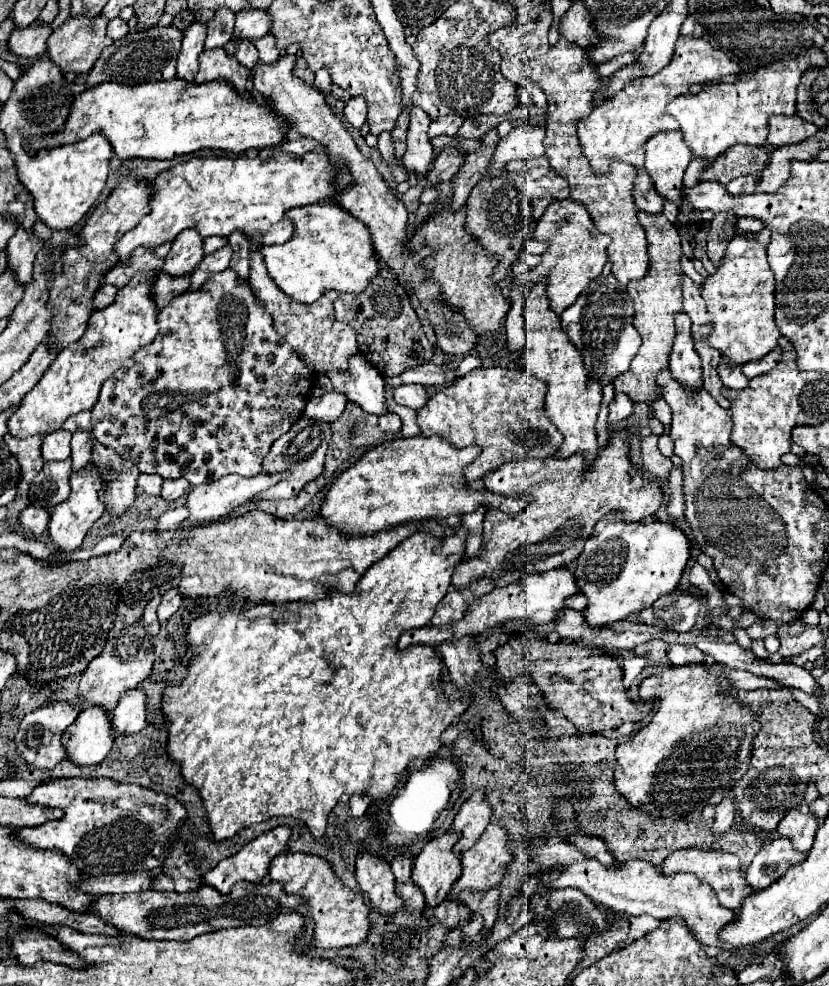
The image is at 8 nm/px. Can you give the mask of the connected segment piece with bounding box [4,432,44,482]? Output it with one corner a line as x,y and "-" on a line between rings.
10,432
4,436
4,442
8,444
10,452
16,454
18,464
22,466
22,482
30,482
44,466
40,448
42,448
42,436
28,436
18,438

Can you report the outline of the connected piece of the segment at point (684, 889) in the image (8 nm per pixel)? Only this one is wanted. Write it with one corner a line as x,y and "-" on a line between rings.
552,836
548,842
534,840
530,846
526,846
530,858
542,866
542,872
556,868
558,864
564,866
560,872
560,880
554,880
548,884
550,888
576,888
590,896
596,904
614,910
618,914
626,916
640,916
650,914
658,920
666,920
672,916
680,916
686,920
688,928
696,934
696,938
704,946
724,948
724,942
718,940
718,932
730,924
736,914
724,906
720,906
716,894
708,884
698,880
692,874
672,874
664,876
656,866
652,866
646,860
628,860
614,866
604,866
594,858
584,856
576,846
566,844
566,840

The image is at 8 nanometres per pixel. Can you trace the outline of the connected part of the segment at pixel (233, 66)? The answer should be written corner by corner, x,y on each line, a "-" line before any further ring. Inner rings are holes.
224,48
220,50
204,50
200,54
200,70
194,78
196,84
212,82
212,80
228,80
234,84
238,92
246,92
246,82
250,74
248,70
234,58
230,56

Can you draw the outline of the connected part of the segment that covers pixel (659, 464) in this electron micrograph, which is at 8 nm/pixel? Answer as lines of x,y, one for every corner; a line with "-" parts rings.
652,434
652,436
646,436
642,438
642,458
644,458
644,468
650,472
650,476
664,484
668,480
668,474
672,470
672,460
662,456
660,450
658,450
658,436

